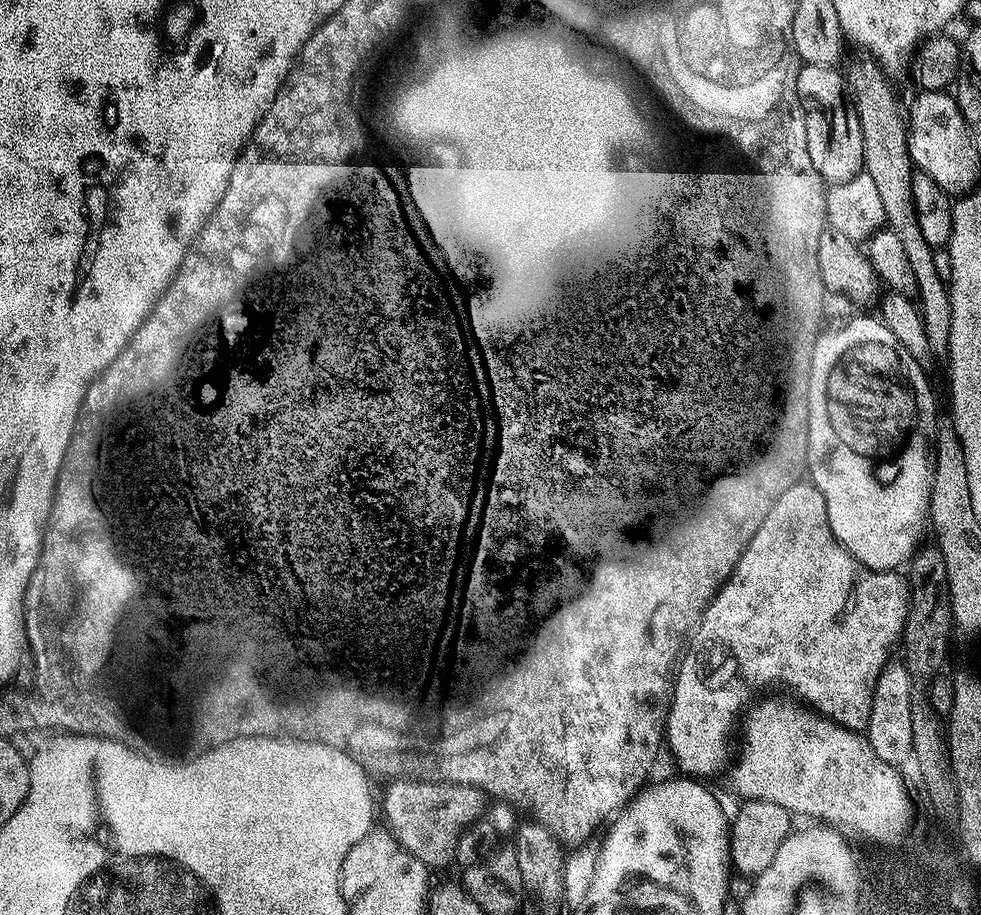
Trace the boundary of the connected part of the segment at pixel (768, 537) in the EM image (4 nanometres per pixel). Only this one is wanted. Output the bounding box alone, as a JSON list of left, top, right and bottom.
[666,482,909,778]

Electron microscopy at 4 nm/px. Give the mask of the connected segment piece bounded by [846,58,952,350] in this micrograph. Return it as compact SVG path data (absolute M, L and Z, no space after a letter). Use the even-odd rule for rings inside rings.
M872 58L866 59L868 60L856 60L846 68L848 87L856 102L858 122L862 126L864 171L874 178L875 187L882 198L887 227L892 228L898 238L902 238L906 258L910 258L910 270L914 270L918 307L924 317L928 346L933 350L944 350L947 349L952 329L952 302L948 293L949 285L945 277L938 274L938 266L934 266L934 249L926 242L926 238L922 238L922 230L918 230L918 218L912 197L914 165L908 152L906 108L905 105L904 108L900 105L900 96L896 93L895 86L888 81L887 74L876 65L879 63Z

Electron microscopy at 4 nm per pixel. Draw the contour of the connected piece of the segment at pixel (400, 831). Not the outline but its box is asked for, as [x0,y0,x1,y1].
[384,778,486,866]

